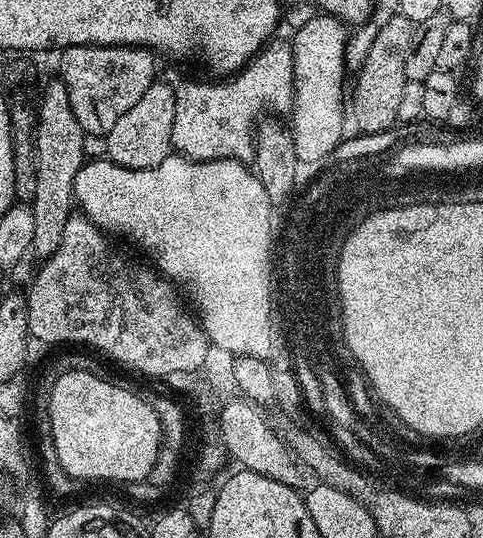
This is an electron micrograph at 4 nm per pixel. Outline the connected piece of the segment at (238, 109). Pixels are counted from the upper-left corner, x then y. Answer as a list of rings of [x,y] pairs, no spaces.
[[[270,41],[261,48],[258,55],[254,55],[240,71],[222,78],[217,83],[204,83],[201,79],[185,79],[180,84],[174,86],[175,93],[175,125],[171,129],[171,141],[173,142],[173,151],[185,155],[188,159],[240,159],[249,161],[255,155],[255,124],[258,122],[257,114],[261,110],[265,111],[285,111],[288,112],[293,105],[293,49],[288,42],[277,43],[278,41]]]

